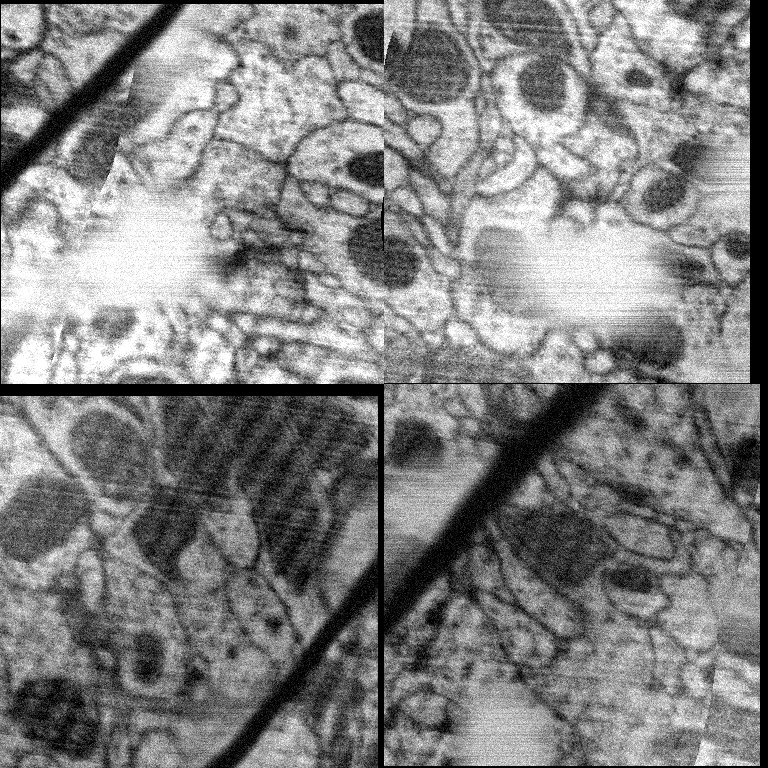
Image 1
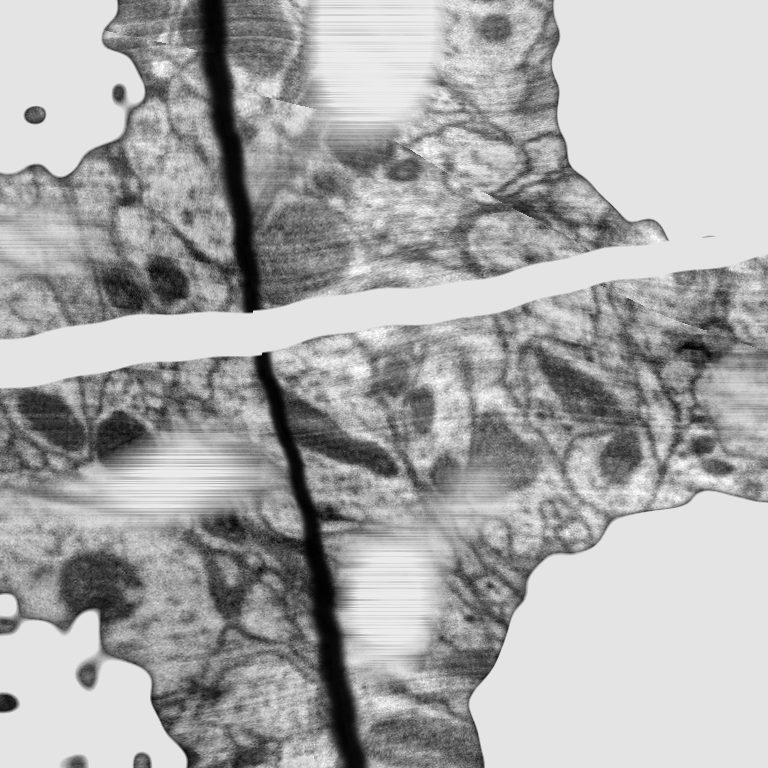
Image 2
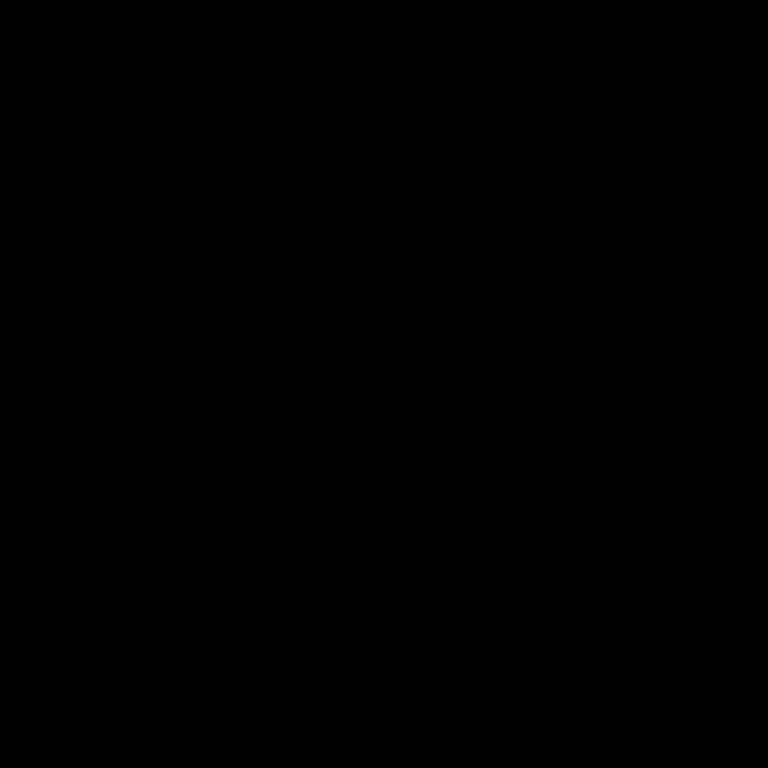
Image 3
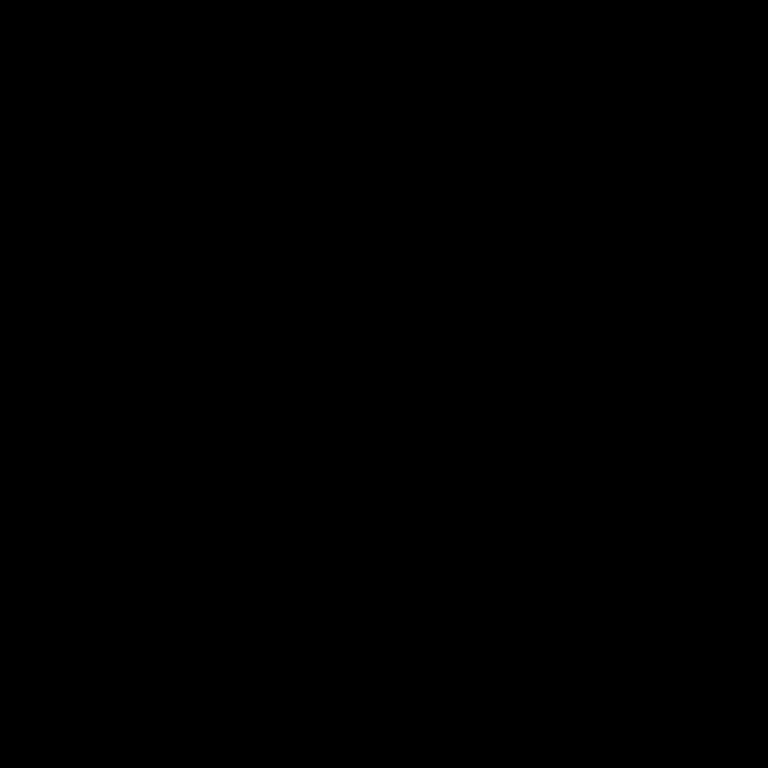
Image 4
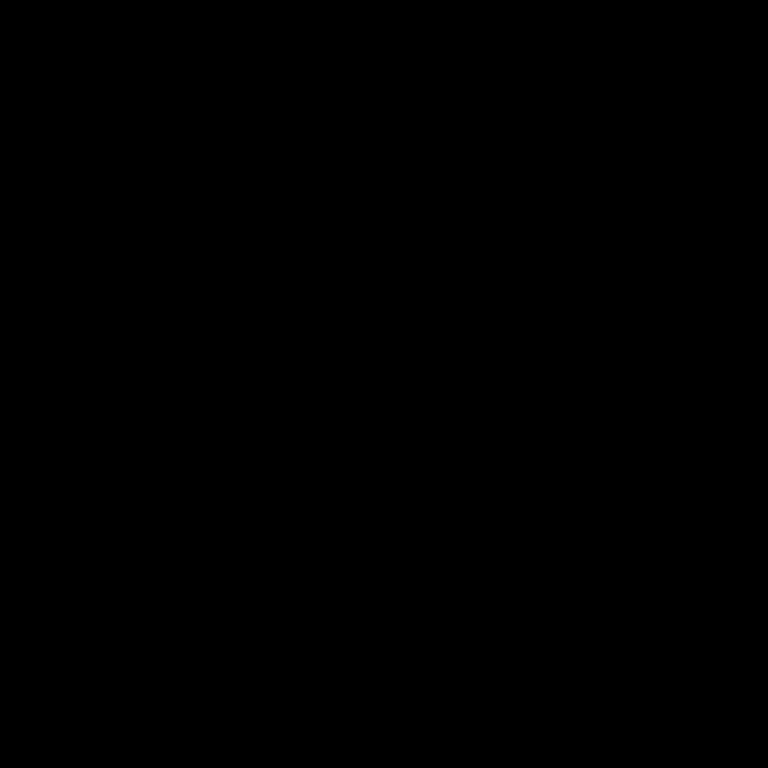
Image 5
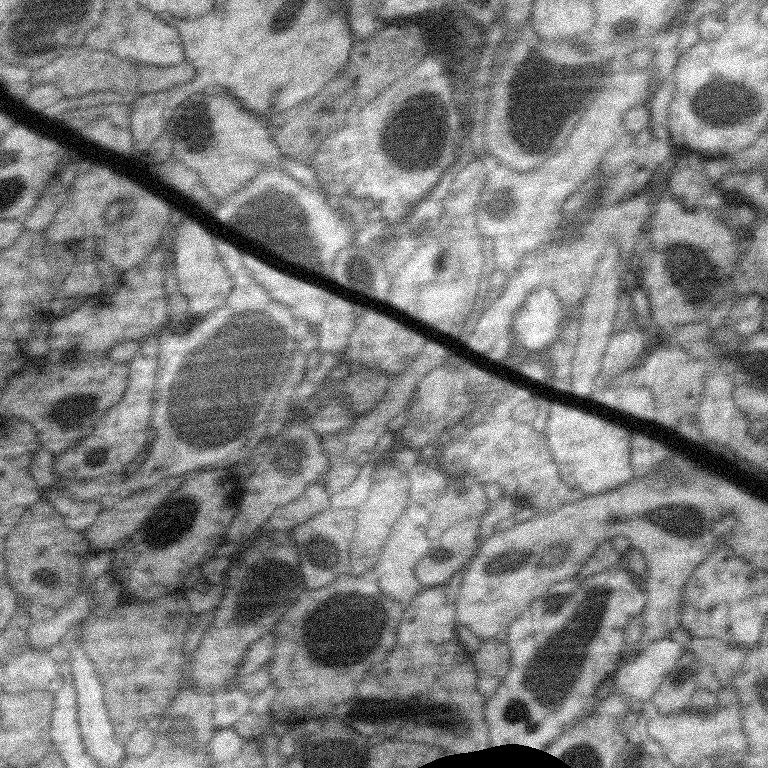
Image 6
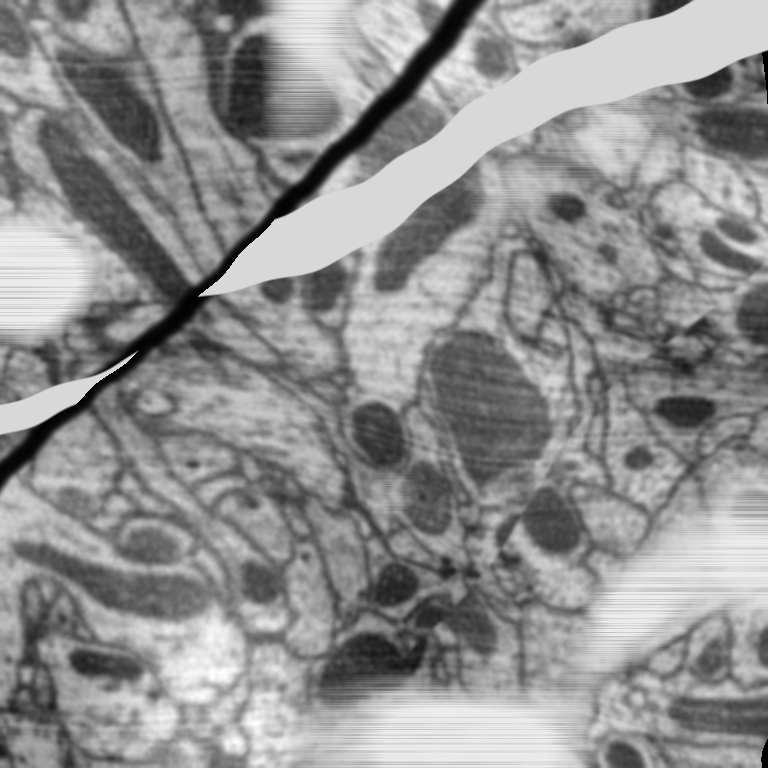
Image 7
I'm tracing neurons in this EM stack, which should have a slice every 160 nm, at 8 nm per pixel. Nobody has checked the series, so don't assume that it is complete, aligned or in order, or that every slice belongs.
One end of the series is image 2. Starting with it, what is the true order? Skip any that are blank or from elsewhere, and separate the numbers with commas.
2, 1, 7, 6

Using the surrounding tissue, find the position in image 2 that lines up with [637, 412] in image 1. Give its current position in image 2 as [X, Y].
[341, 435]

